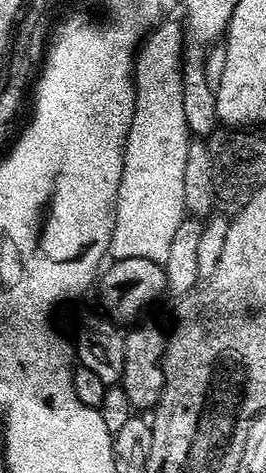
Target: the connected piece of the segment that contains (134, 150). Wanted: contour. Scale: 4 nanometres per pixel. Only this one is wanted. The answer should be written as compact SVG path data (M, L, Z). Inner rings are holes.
M174 18L161 21L143 39L134 62L134 113L126 135L126 151L122 154L122 181L114 205L115 237L131 236L130 245L124 249L132 258L153 257L158 236L154 228L172 230L184 218L184 162L188 160L188 146L192 139L190 127L184 122L184 94L182 93L182 63L184 61L184 28Z

